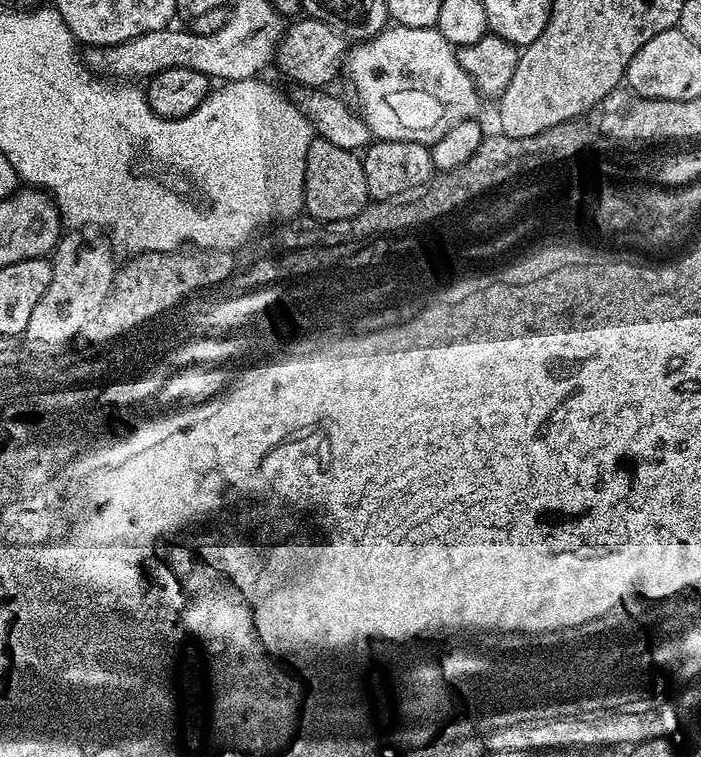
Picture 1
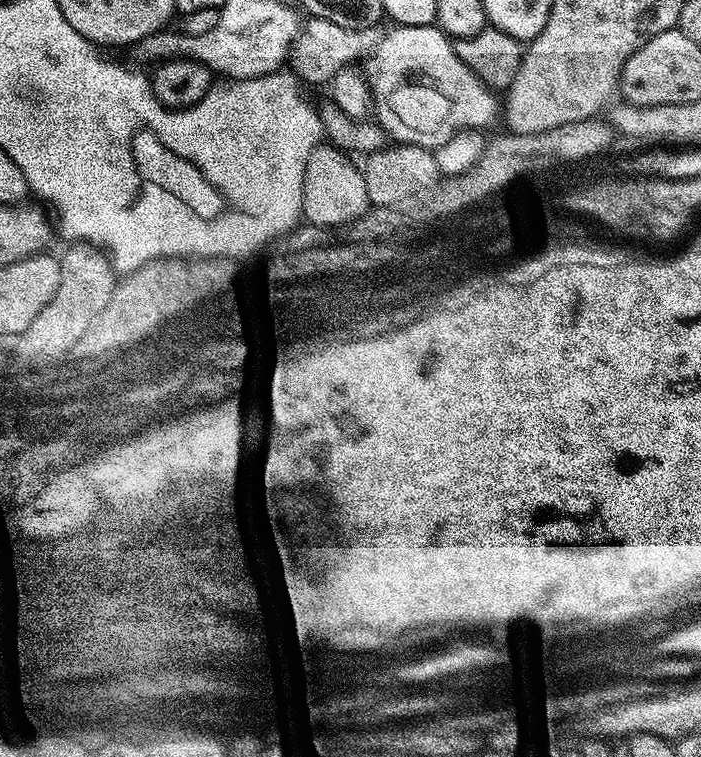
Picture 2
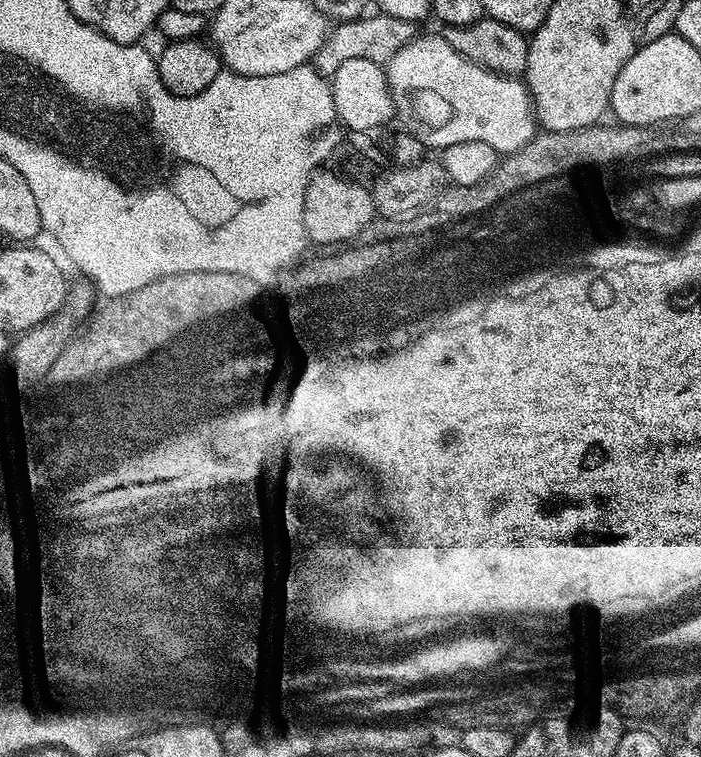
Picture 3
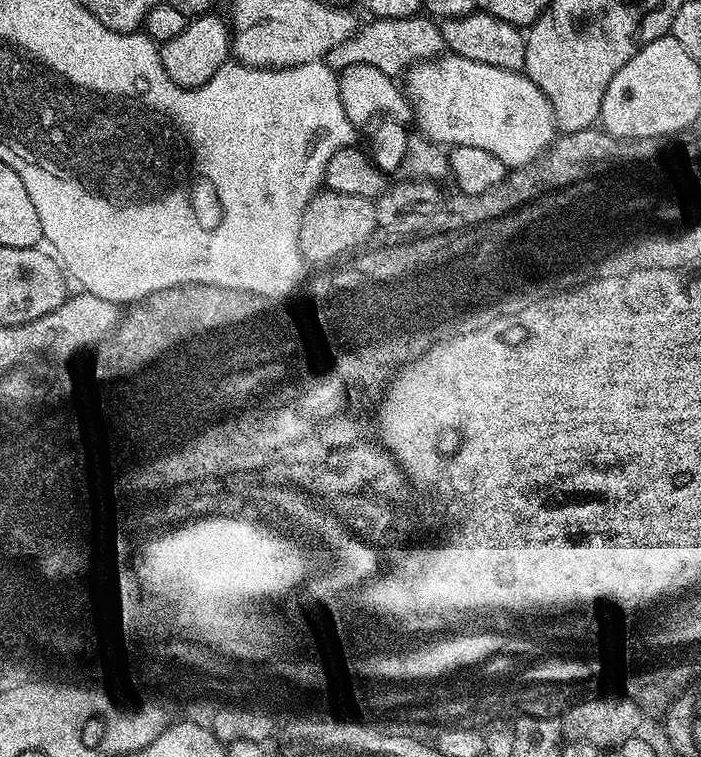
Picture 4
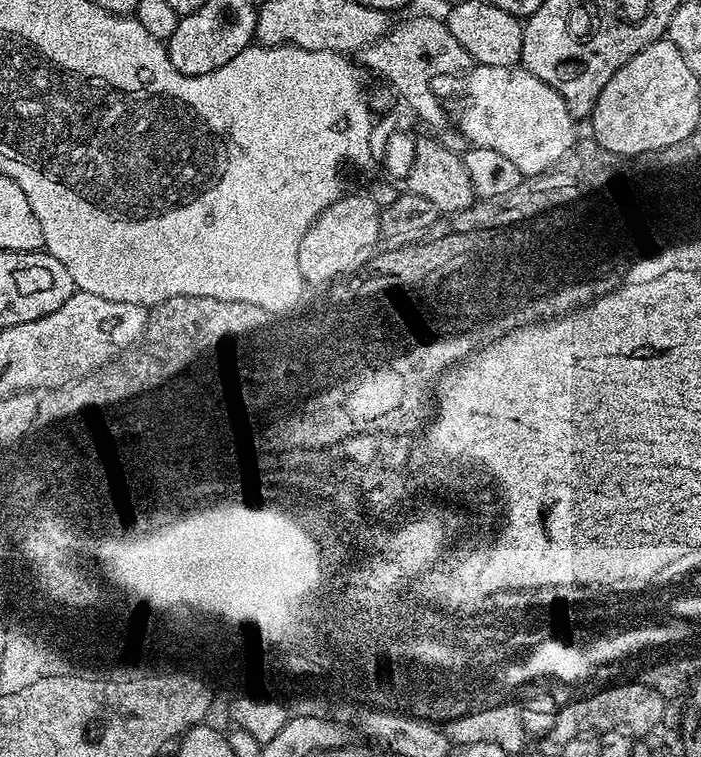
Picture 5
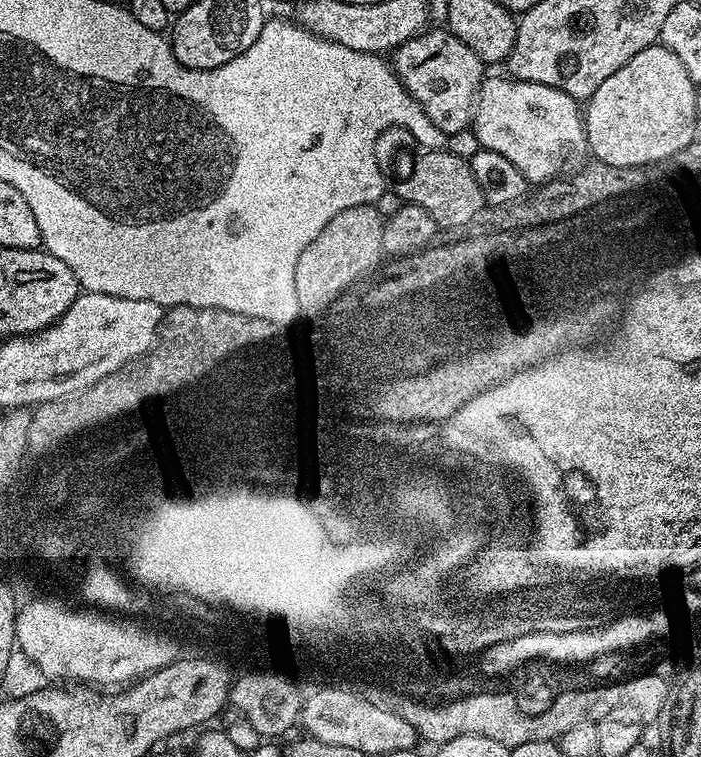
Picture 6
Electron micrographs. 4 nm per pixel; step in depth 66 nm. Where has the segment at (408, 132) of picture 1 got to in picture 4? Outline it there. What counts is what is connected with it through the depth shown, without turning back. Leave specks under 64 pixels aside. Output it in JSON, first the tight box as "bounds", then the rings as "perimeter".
{"bounds":[406,54,558,170],"perimeter":[[[441,54],[434,60],[423,60],[421,64],[412,65],[406,73],[406,79],[408,79],[406,95],[411,103],[411,111],[414,113],[414,124],[417,124],[415,127],[434,143],[441,146],[478,146],[482,150],[490,150],[490,154],[495,154],[503,162],[505,169],[513,170],[515,168],[524,168],[536,160],[558,136],[556,119],[546,94],[542,94],[542,90],[538,90],[538,86],[534,86],[532,79],[523,71],[511,72],[510,70],[502,70],[498,66],[486,66],[486,62],[470,62],[470,58]]]}

